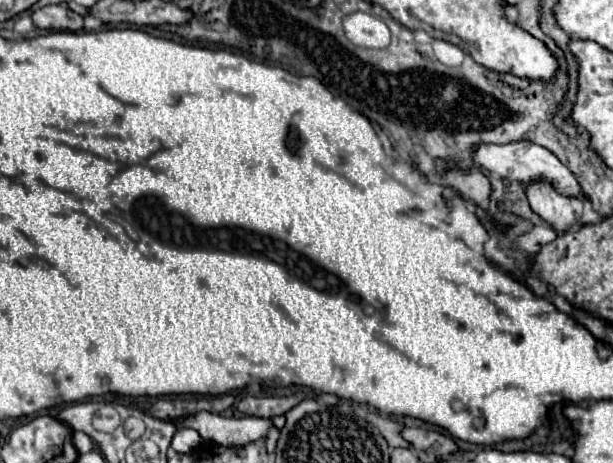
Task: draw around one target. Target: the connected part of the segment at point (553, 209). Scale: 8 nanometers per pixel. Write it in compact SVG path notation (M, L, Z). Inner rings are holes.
M531 181L525 187L531 209L541 215L547 223L555 227L557 233L563 233L581 223L583 199L573 195L563 195L553 187L551 181Z

